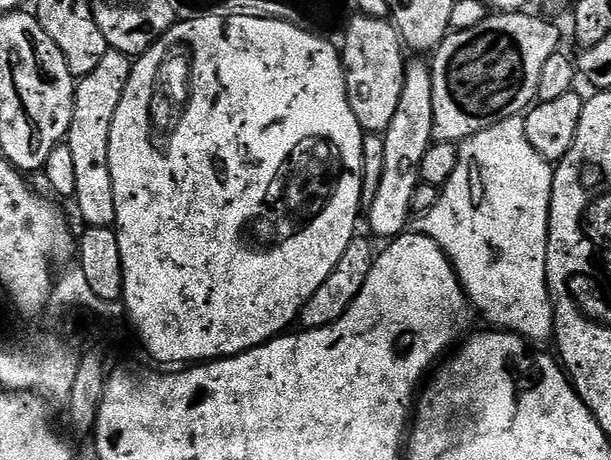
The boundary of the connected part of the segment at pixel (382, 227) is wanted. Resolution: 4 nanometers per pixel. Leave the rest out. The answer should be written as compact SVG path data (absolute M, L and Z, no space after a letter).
M409 61L405 67L402 96L394 119L384 133L385 169L381 185L374 202L366 210L371 230L385 240L395 239L406 229L406 222L412 216L413 195L421 183L422 155L433 141L433 80L431 69L424 61Z

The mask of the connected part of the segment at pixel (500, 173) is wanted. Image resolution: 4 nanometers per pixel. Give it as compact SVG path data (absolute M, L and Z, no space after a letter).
M520 116L506 118L459 145L458 166L450 182L439 189L433 208L419 217L419 231L443 250L473 309L488 316L493 329L514 332L529 342L551 341L556 323L546 278L546 250L553 165L530 146Z

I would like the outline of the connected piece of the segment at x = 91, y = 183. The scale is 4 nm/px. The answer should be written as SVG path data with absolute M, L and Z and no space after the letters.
M109 50L106 58L98 62L90 74L79 77L74 98L74 114L70 122L70 130L66 142L74 157L74 171L76 177L76 194L74 203L80 211L83 222L89 228L111 228L116 223L114 210L114 182L110 178L110 126L114 122L114 114L118 111L118 102L122 102L122 90L126 90L126 82L132 73L133 57Z

